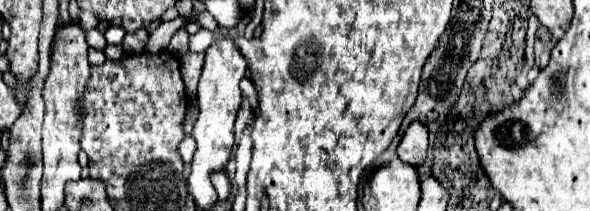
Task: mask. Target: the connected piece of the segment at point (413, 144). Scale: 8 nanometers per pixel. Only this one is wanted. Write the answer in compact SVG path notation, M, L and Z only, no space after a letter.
M413 121L405 129L405 133L401 137L401 143L397 145L397 155L399 155L401 161L417 167L425 161L427 149L429 149L429 131L423 123Z

